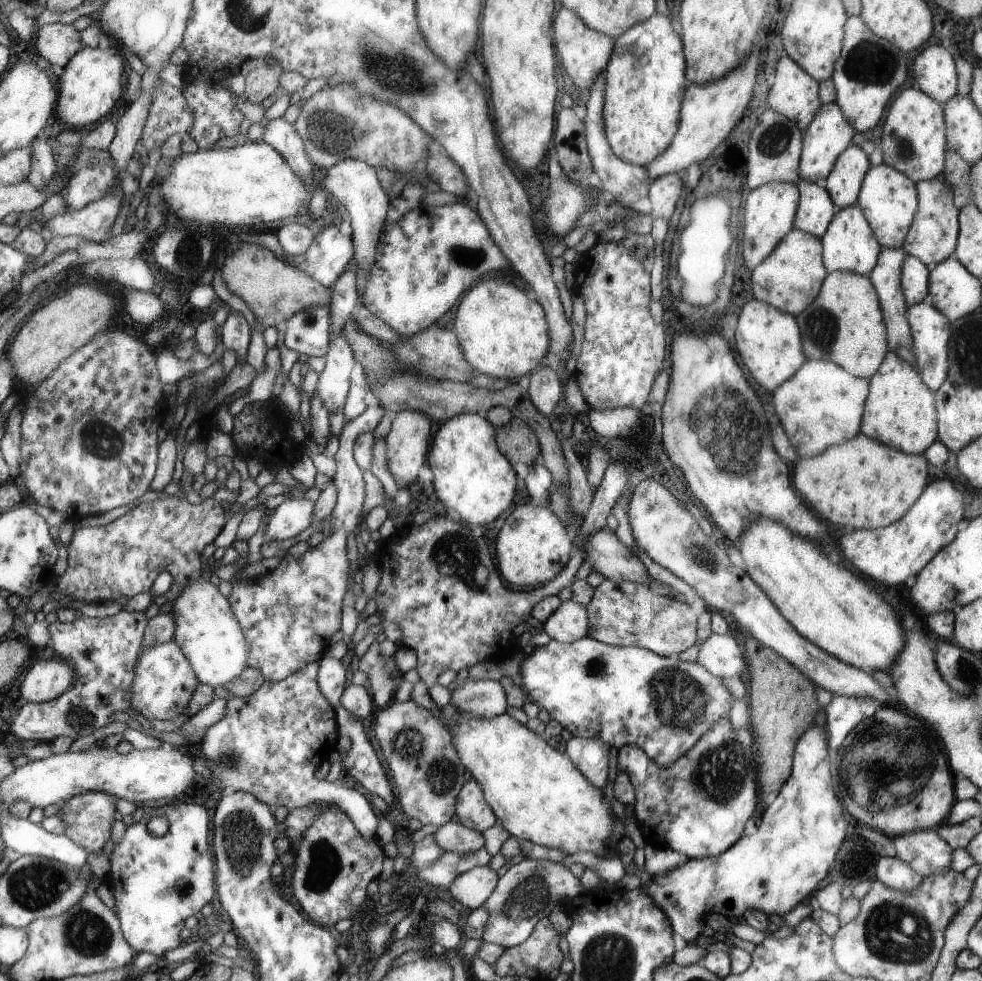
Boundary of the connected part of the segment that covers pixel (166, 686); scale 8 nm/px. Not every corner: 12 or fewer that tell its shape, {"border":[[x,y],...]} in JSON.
{"border":[[174,638],[143,646],[131,708],[148,721],[187,710],[199,676]]}

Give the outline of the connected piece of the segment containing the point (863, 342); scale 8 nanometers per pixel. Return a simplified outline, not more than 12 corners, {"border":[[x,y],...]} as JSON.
{"border":[[827,273],[795,315],[807,360],[874,377],[890,352],[874,283]]}

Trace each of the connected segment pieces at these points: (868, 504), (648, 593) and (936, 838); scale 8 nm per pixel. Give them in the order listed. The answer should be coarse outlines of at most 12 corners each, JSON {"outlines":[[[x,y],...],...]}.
{"outlines":[[[863,432],[795,463],[832,524],[884,528],[928,485],[928,459]],[[605,579],[588,637],[678,656],[696,642],[683,599]],[[934,829],[895,837],[896,857],[923,878],[951,868]]]}

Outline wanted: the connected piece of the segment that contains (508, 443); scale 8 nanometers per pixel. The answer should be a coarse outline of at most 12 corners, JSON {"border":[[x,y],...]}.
{"border":[[513,416],[496,430],[500,451],[512,466],[530,468],[541,455],[539,439]]}

